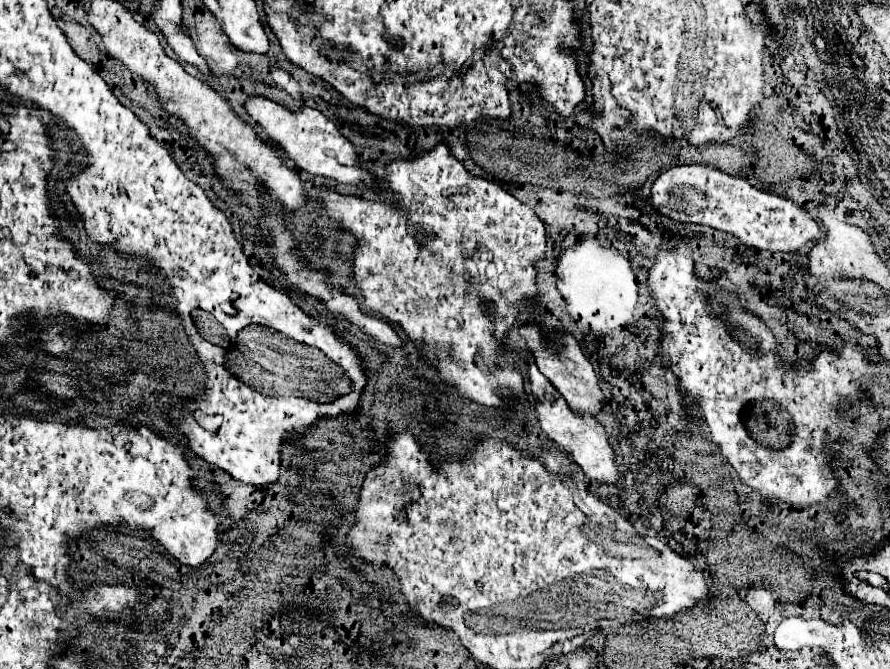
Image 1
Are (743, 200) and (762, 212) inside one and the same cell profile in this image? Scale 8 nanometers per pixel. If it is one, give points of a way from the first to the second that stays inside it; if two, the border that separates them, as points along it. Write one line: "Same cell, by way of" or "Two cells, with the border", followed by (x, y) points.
Same cell, by way of (762, 211)

